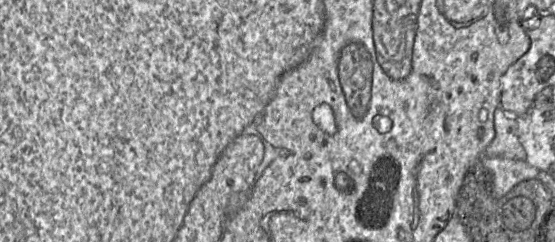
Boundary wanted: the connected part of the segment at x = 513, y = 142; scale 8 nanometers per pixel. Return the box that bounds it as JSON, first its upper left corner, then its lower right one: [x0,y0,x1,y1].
[483,106,526,160]

